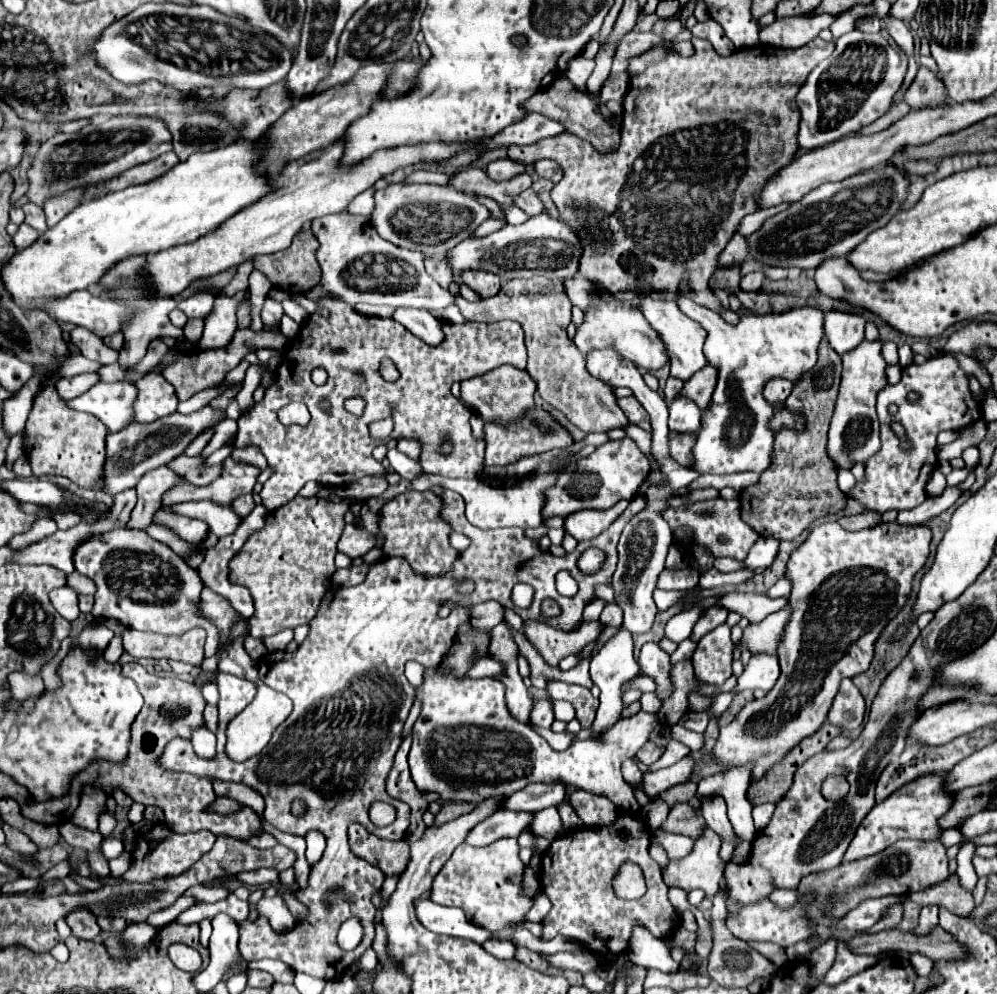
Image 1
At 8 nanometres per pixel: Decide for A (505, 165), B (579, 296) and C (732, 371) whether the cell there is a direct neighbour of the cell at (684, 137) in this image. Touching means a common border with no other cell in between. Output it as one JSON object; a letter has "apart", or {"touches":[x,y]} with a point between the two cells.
{"A":{"touches":[519,161]},"B":{"touches":[585,277]},"C":{"touches":[709,309]}}

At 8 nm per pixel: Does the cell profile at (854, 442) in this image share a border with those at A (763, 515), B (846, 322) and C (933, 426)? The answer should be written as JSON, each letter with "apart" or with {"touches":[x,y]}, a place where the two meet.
{"A":{"touches":[833,414]},"B":{"touches":[853,348]},"C":{"touches":[878,424]}}

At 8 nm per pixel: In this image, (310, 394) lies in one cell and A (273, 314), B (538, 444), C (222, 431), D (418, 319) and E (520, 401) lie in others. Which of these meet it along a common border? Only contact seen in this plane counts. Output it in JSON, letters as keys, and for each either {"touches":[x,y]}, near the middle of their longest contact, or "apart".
{"A":"apart","B":{"touches":[485,453]},"C":{"touches":[235,432]},"D":{"touches":[418,335]},"E":{"touches":[493,368]}}

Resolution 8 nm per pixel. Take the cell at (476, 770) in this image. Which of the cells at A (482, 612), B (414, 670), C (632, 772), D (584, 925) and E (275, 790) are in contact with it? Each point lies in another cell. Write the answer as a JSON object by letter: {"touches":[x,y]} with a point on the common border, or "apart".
{"A":{"touches":[481,629]},"B":{"touches":[423,679]},"C":{"touches":[621,772]},"D":{"touches":[627,811]},"E":{"touches":[448,651]}}

